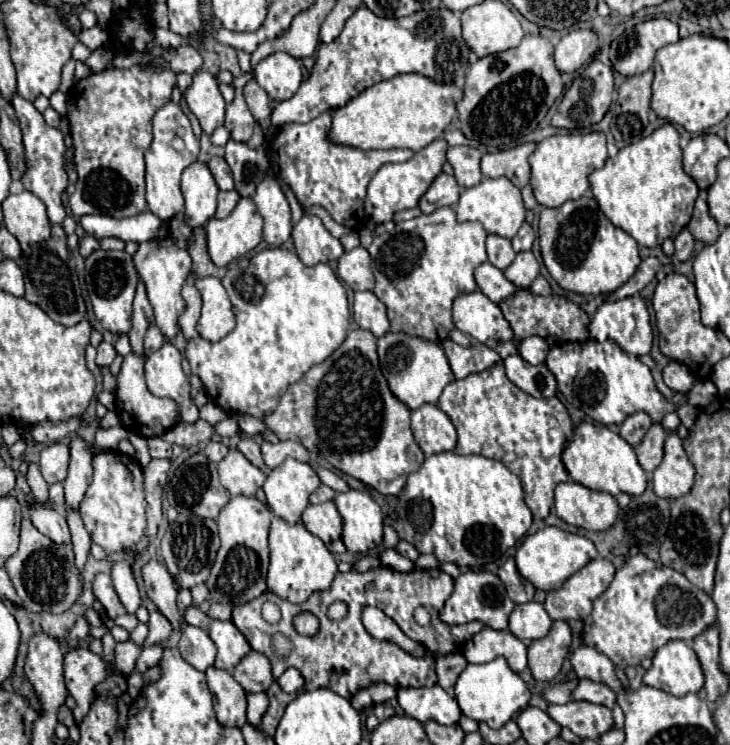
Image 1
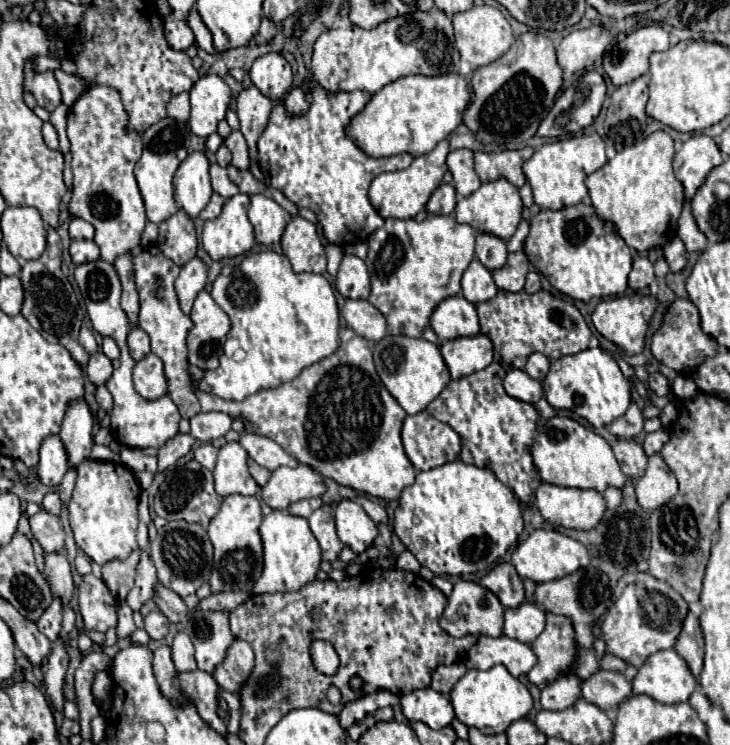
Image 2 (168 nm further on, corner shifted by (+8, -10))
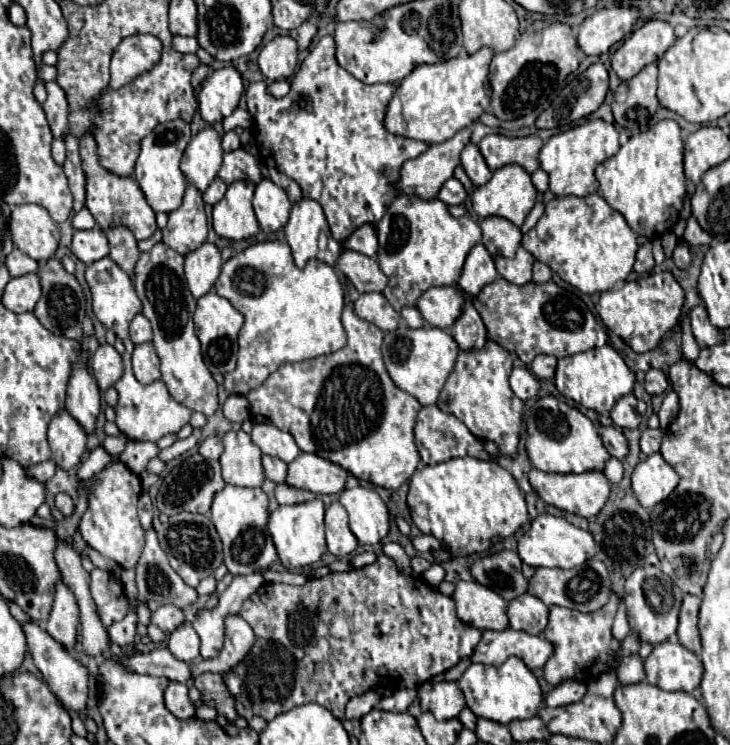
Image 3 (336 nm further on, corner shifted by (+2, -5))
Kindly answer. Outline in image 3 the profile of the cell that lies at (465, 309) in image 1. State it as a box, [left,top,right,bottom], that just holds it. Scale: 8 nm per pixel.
[416,285,462,329]

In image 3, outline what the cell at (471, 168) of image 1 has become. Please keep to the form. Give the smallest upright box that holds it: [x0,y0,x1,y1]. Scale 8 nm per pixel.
[462,143,492,185]

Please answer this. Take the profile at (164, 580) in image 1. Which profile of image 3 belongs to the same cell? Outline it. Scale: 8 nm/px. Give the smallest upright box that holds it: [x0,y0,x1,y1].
[164,681,194,719]

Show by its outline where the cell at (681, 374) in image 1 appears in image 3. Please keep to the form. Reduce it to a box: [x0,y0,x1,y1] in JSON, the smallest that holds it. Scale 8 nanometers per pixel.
[644,369,668,395]

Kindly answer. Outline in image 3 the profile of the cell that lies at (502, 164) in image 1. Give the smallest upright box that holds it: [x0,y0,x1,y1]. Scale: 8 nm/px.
[478,135,542,173]

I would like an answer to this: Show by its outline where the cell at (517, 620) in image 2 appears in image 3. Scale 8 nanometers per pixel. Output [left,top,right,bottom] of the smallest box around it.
[508,593,548,635]

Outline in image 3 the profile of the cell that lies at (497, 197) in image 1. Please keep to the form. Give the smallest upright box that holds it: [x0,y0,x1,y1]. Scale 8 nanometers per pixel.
[472,165,536,227]

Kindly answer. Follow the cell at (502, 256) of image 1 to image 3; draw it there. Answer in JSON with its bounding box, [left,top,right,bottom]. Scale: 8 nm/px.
[482,217,522,257]

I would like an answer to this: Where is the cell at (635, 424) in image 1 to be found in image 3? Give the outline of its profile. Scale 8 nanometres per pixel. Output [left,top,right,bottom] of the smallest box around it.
[610,393,640,429]

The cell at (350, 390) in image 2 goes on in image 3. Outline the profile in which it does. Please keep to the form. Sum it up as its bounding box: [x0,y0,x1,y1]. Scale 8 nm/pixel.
[246,303,422,489]

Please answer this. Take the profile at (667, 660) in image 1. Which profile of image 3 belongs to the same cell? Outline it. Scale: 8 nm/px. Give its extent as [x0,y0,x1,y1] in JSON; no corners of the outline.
[644,641,702,693]

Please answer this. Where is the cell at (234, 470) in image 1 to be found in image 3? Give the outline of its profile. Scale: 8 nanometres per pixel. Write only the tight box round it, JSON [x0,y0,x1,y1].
[220,431,262,487]

